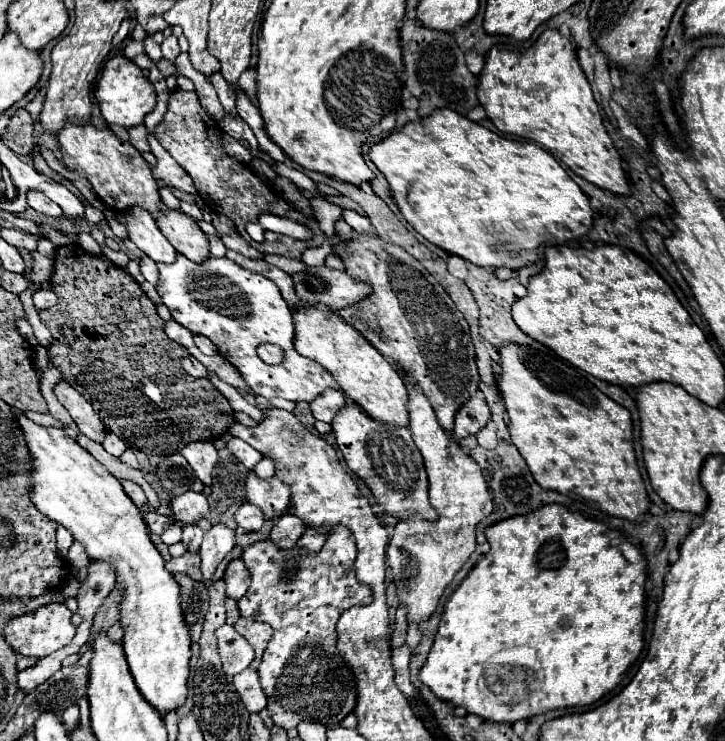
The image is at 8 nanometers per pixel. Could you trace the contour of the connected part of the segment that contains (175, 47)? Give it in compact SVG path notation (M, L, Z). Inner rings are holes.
M171 35L171 37L165 37L165 41L161 43L161 51L163 51L163 57L169 59L169 61L175 61L175 57L181 53L179 49L179 43L177 43L177 37Z

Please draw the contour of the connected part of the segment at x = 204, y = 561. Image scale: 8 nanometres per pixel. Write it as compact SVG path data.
M223 523L213 525L205 537L203 537L203 545L199 549L201 555L201 571L203 571L203 579L211 579L211 575L215 573L217 565L225 559L225 555L235 547L235 529L229 529Z

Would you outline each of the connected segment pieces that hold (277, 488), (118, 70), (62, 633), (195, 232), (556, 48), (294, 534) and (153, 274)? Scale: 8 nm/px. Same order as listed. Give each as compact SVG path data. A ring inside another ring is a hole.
M249 471L245 489L247 489L247 501L261 507L265 519L275 519L287 511L291 489L287 489L287 485L277 477L271 477L271 481L263 481L255 477L253 471Z
M115 55L105 63L93 95L101 107L103 119L109 125L121 125L121 127L141 125L145 115L153 111L155 99L157 99L151 81L143 75L143 71L131 59L127 59L123 55Z
M49 603L49 605L43 605L43 607L39 607L33 613L25 613L25 615L13 617L5 625L5 629L3 629L5 641L19 655L39 657L39 659L41 657L47 657L53 651L57 651L57 649L61 649L61 647L65 647L65 645L71 643L71 639L75 635L75 627L71 625L71 615L73 613L67 609L65 603Z
M163 207L157 215L157 227L169 243L191 261L205 261L209 257L207 235L199 229L197 221L179 209Z
M555 29L543 31L541 37L535 41L535 45L525 49L523 53L503 51L503 49L493 47L485 59L485 67L479 77L477 97L479 97L479 103L483 105L487 117L495 123L495 127L499 131L517 135L517 137L525 137L525 139L541 145L553 157L563 161L575 175L583 177L585 181L593 183L599 189L611 191L615 195L631 193L623 165L621 165L621 155L603 125L603 117L601 117L599 105L593 97L591 85L579 65L579 59L571 47L571 41L567 37L563 37L559 31L555 31Z
M285 513L283 517L277 519L273 531L271 531L271 539L275 545L279 545L281 549L291 549L299 537L305 533L305 525L303 519L295 517L293 513Z
M141 255L141 259L139 259L139 265L141 265L141 273L143 273L143 277L145 277L149 283L157 285L157 281L159 281L157 263L155 263L155 261L151 261L147 255Z

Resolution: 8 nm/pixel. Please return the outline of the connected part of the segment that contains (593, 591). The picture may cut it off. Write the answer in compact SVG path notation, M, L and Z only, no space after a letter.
M545 505L527 513L523 517L511 517L507 521L495 523L487 529L487 541L491 551L471 569L467 579L449 597L441 623L427 655L427 661L419 673L419 679L443 701L463 707L485 721L493 723L515 723L519 719L529 719L533 715L549 713L563 707L585 707L599 701L603 695L613 691L621 683L621 675L639 657L643 649L643 617L645 617L645 559L637 547L621 537L619 531L611 529L599 521L589 521L581 513L571 513L563 505Z

